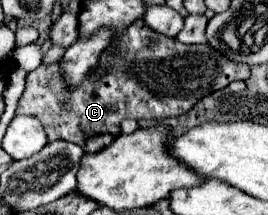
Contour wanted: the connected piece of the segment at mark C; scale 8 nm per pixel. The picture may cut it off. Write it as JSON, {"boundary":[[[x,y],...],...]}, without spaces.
{"boundary":[[[142,18],[132,22],[128,32],[124,32],[122,44],[128,48],[128,54],[118,58],[114,68],[102,78],[86,78],[80,88],[68,92],[66,102],[60,102],[66,92],[60,66],[38,66],[26,76],[26,90],[20,98],[16,114],[32,114],[40,118],[50,142],[64,138],[80,144],[84,152],[96,152],[120,136],[120,122],[124,118],[150,120],[152,114],[146,102],[152,96],[162,98],[170,106],[172,116],[180,116],[186,114],[200,98],[226,88],[232,80],[250,78],[250,66],[232,64],[208,44],[186,46],[176,38],[152,32]]]}

